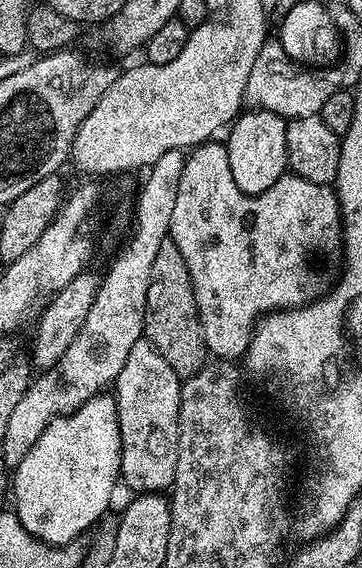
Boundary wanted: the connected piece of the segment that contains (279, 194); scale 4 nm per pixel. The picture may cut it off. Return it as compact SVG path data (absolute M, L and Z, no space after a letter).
M208 142L197 144L186 153L181 182L177 185L177 202L173 206L173 222L169 239L181 250L181 258L185 258L185 266L189 266L189 276L193 282L193 294L197 298L197 310L201 318L201 330L205 338L205 346L212 357L232 362L246 357L247 347L251 335L255 332L255 325L269 312L277 312L280 308L302 308L304 304L311 304L331 291L336 279L337 269L341 264L343 251L343 215L339 209L339 198L334 187L317 182L309 182L305 178L294 174L284 174L269 190L256 196L245 194L237 190L237 182L233 182L233 170L229 170L229 154L226 143Z

